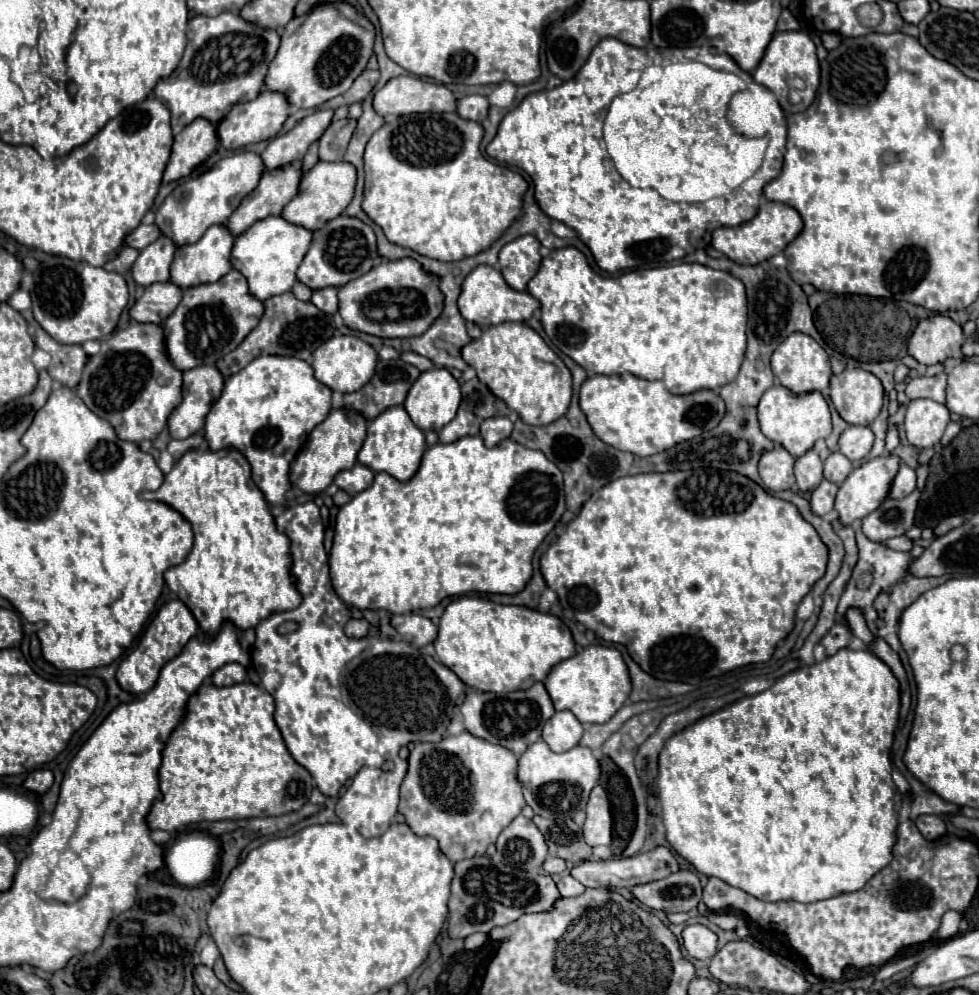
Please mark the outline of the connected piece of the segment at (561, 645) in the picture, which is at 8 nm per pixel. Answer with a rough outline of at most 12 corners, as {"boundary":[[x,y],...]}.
{"boundary":[[473,595],[434,649],[472,689],[510,693],[576,653],[558,617]]}

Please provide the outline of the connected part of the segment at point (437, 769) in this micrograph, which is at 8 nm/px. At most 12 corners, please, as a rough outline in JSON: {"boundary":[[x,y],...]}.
{"boundary":[[416,743],[398,811],[456,863],[520,815],[512,751]]}

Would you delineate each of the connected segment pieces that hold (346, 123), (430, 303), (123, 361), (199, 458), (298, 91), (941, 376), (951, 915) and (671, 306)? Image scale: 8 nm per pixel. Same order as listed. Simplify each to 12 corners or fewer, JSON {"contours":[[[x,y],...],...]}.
{"contours":[[[356,121],[332,123],[320,137],[320,161],[342,161]],[[414,259],[338,289],[344,325],[422,335],[444,309]],[[162,327],[100,345],[76,395],[122,441],[156,439],[182,401]],[[188,451],[150,499],[192,525],[164,579],[206,637],[298,607],[246,457]],[[352,5],[284,27],[264,85],[300,109],[348,91],[374,27]],[[946,373],[914,377],[906,385],[908,399],[944,403]],[[948,911],[942,917],[938,937],[958,935],[960,913]],[[554,249],[528,283],[590,373],[674,395],[736,379],[740,279],[700,263],[592,271]]]}

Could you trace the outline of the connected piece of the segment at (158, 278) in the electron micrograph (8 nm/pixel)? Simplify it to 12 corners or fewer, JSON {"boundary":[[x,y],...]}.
{"boundary":[[158,237],[132,265],[136,285],[166,283],[176,245]]}

